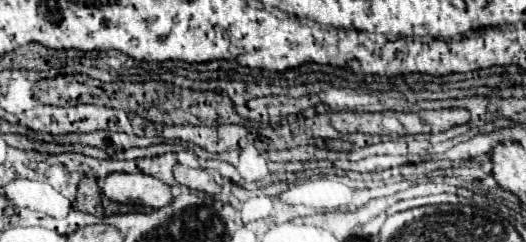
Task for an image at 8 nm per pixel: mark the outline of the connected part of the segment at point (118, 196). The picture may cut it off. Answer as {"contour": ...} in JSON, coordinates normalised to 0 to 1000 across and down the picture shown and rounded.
{"contour":[[[211,719],[196,744],[196,802],[226,843],[310,860],[329,835],[325,777],[279,719]]]}

